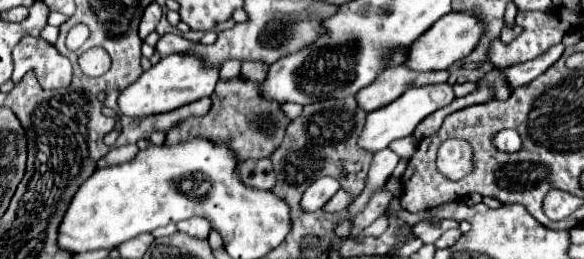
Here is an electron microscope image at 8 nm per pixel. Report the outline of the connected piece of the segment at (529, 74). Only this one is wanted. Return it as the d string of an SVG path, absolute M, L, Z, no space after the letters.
M555 44L551 46L551 50L547 50L545 54L541 54L539 58L535 60L527 60L527 62L521 62L521 64L513 64L513 66L507 66L507 68L501 68L501 74L507 82L507 86L511 90L523 86L523 84L529 84L531 80L535 80L539 74L543 74L551 64L555 64L559 60L559 56L563 54L565 46L563 44Z

